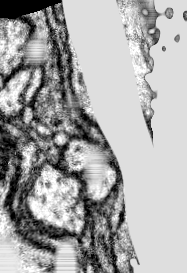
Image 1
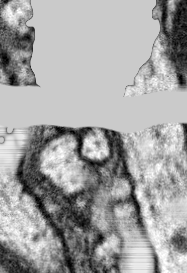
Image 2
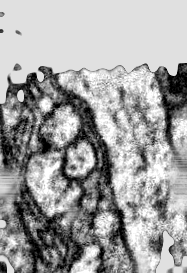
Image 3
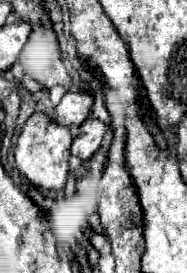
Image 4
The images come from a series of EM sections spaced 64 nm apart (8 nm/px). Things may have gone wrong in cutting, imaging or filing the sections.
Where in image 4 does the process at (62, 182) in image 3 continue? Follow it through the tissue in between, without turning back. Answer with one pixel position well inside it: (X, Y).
(43, 152)

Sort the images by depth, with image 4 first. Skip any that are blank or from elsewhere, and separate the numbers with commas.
4, 1, 2, 3

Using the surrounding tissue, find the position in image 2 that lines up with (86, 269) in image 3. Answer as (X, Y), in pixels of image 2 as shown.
(108, 256)

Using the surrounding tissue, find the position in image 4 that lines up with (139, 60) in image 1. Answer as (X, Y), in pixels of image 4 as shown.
(93, 28)

